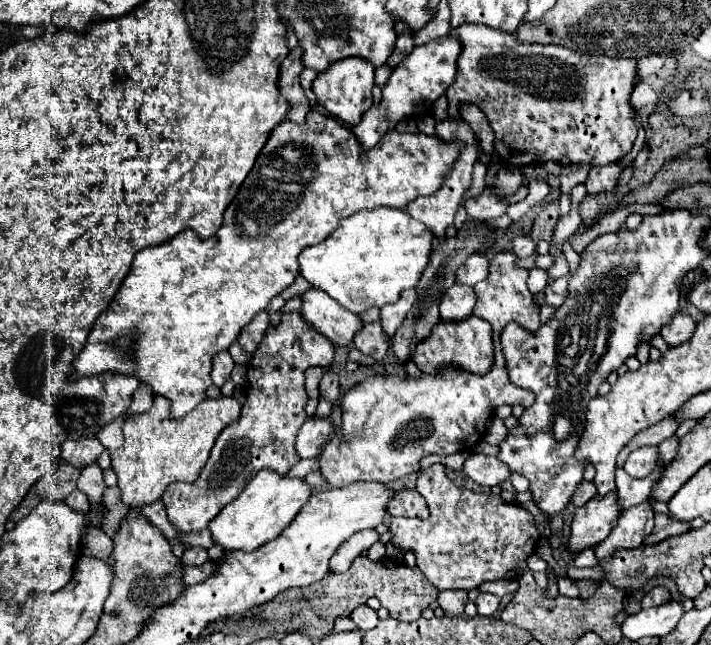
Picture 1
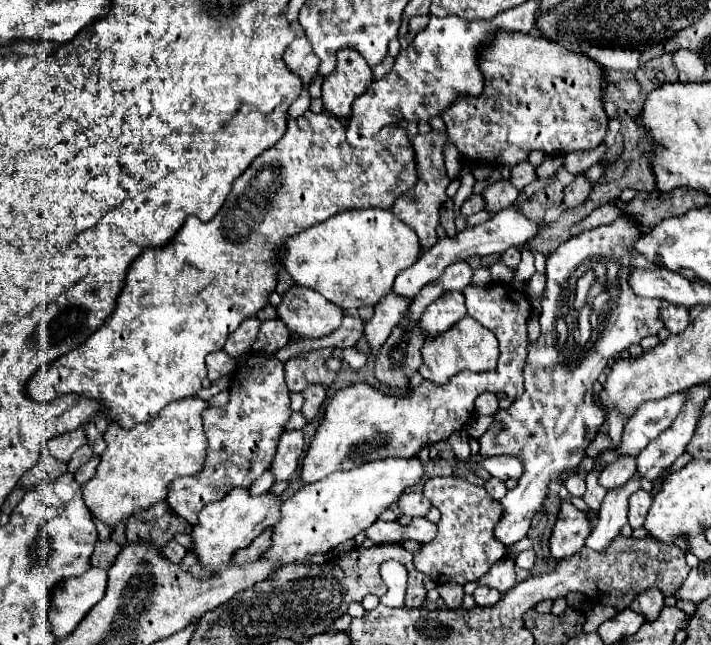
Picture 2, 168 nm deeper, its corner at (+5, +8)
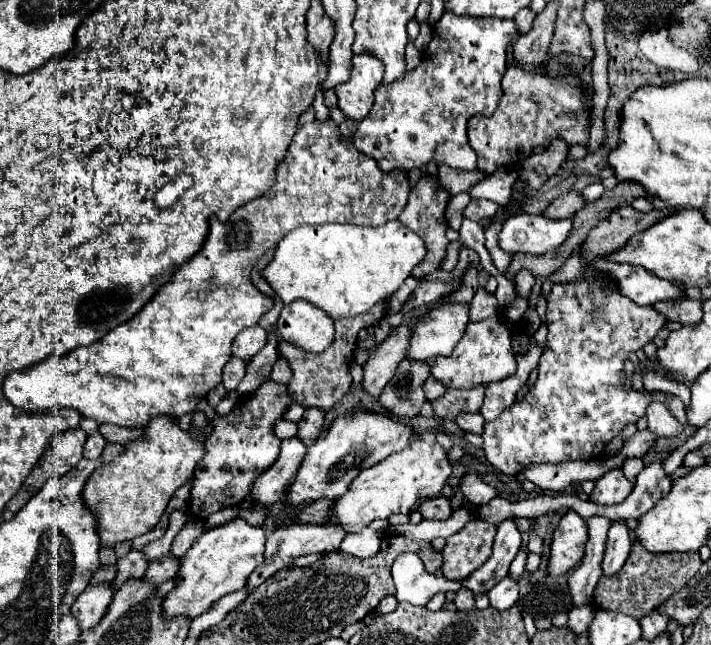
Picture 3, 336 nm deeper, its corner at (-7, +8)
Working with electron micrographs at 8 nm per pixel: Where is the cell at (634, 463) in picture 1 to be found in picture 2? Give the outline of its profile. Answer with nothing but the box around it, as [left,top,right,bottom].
[598,457,636,491]

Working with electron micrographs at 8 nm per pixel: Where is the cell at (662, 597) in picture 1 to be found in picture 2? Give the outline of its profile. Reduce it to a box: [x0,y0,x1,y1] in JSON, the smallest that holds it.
[630,589,664,623]

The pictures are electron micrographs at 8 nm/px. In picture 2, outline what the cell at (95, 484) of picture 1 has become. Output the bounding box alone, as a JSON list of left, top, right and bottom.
[68,445,92,473]

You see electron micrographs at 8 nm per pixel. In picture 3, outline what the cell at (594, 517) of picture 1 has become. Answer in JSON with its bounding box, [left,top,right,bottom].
[550,509,588,575]

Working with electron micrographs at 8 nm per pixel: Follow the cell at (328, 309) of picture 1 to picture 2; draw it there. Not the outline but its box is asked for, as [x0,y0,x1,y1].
[276,285,344,339]

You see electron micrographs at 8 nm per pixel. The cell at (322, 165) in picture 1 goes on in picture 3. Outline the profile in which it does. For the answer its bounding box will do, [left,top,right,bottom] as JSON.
[4,117,410,429]

